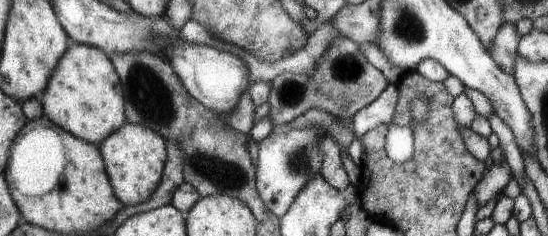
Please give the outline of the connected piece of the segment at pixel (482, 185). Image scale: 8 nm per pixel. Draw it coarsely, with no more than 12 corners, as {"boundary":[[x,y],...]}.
{"boundary":[[494,161],[473,190],[480,207],[499,197],[513,176],[508,161]]}

